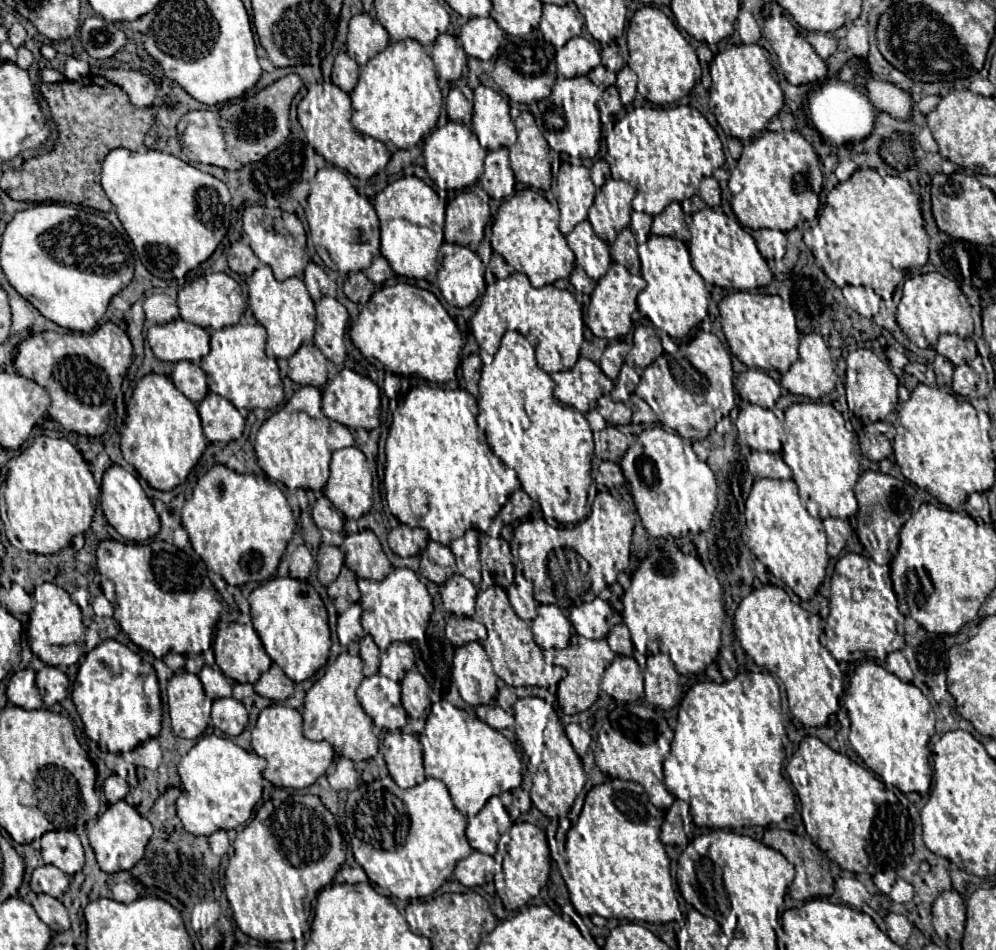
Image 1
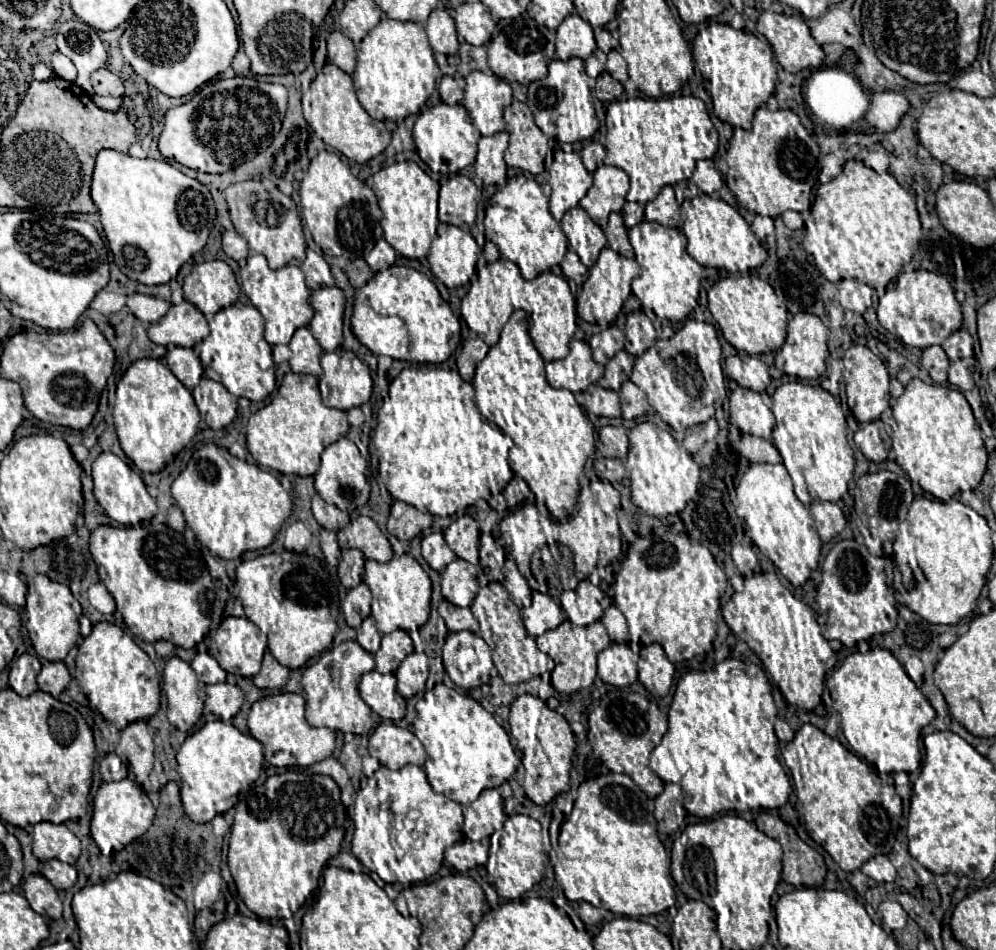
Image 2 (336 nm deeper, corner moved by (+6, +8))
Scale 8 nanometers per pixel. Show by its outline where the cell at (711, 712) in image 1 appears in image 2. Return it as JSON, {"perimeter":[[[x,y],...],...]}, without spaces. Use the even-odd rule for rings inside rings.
{"perimeter":[[[728,658],[710,672],[686,672],[678,680],[668,712],[670,728],[660,746],[654,748],[650,768],[664,782],[676,782],[682,786],[684,808],[698,818],[714,818],[718,812],[730,810],[744,812],[780,808],[788,802],[792,786],[778,760],[778,738],[774,734],[772,716],[776,716],[776,704],[762,668]]]}

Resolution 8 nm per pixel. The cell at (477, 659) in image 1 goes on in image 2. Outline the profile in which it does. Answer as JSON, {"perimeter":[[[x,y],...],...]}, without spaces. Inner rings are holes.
{"perimeter":[[[450,632],[442,648],[444,668],[450,680],[464,688],[478,688],[490,682],[492,650],[490,646],[472,632]]]}

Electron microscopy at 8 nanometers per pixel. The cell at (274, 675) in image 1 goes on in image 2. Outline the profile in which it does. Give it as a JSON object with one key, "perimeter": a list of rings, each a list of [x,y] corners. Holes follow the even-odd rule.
{"perimeter":[[[266,652],[264,656],[264,662],[262,662],[262,668],[260,672],[252,678],[252,682],[258,686],[258,688],[282,688],[286,686],[288,682],[288,668],[278,664],[278,660]]]}

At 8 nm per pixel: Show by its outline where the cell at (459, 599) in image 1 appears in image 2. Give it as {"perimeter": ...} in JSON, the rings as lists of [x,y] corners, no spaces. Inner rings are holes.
{"perimeter":[[[456,558],[442,572],[442,596],[454,606],[470,606],[478,592],[476,566]]]}

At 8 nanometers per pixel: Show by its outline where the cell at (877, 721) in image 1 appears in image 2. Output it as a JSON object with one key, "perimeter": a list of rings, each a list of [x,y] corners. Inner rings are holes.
{"perimeter":[[[874,648],[866,654],[850,654],[828,676],[826,686],[840,714],[842,732],[860,758],[886,774],[910,774],[920,768],[920,734],[934,720],[936,712],[888,650]]]}

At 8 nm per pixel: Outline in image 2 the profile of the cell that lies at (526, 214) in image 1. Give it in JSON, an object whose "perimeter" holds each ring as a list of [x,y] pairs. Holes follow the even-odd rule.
{"perimeter":[[[526,174],[510,178],[508,184],[490,198],[484,226],[486,240],[494,242],[500,254],[514,262],[526,280],[548,272],[554,264],[560,264],[568,250],[568,240],[548,210],[548,198],[542,192],[542,186],[534,178],[526,178]]]}

